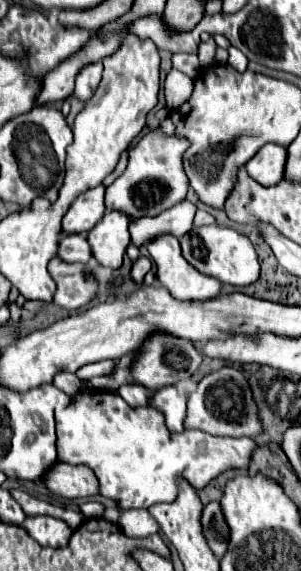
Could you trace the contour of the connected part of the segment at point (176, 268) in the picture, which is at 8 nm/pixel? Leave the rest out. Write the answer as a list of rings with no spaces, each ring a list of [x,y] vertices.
[[[159,235],[147,243],[149,255],[157,265],[157,281],[175,299],[213,299],[221,291],[221,283],[195,271],[183,259],[181,245],[175,235]]]

